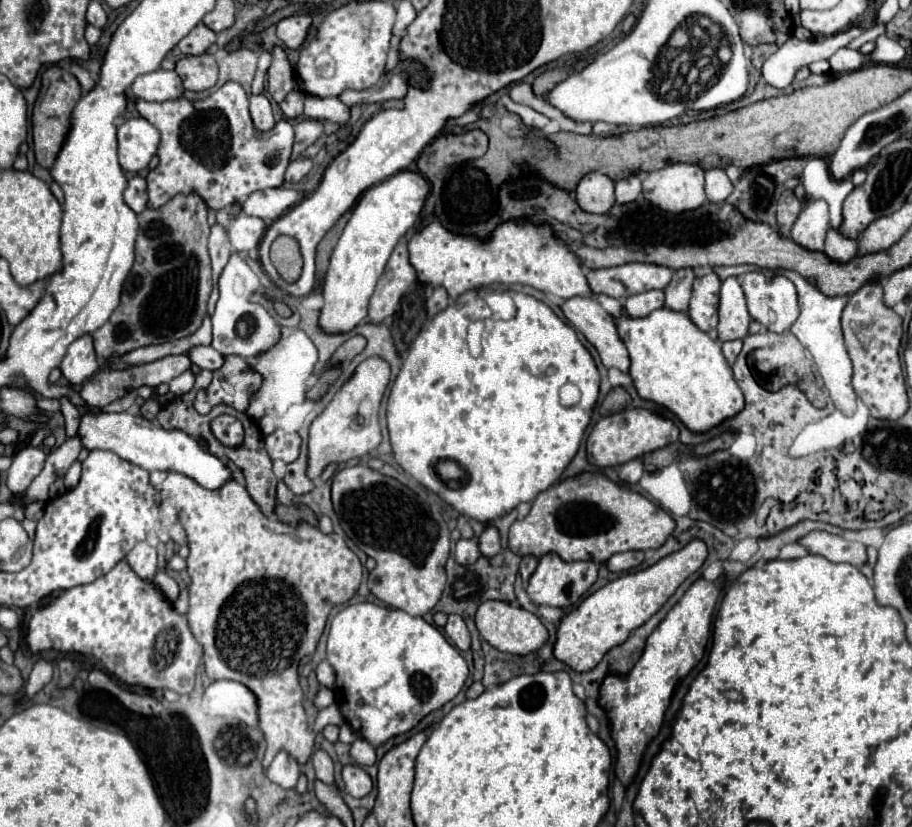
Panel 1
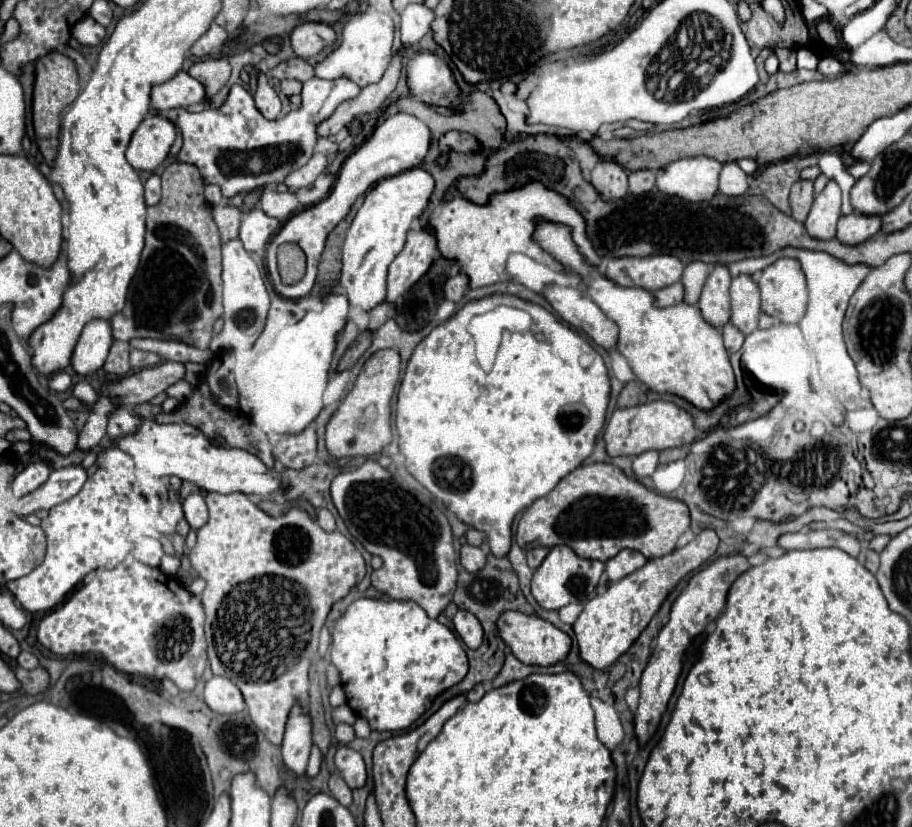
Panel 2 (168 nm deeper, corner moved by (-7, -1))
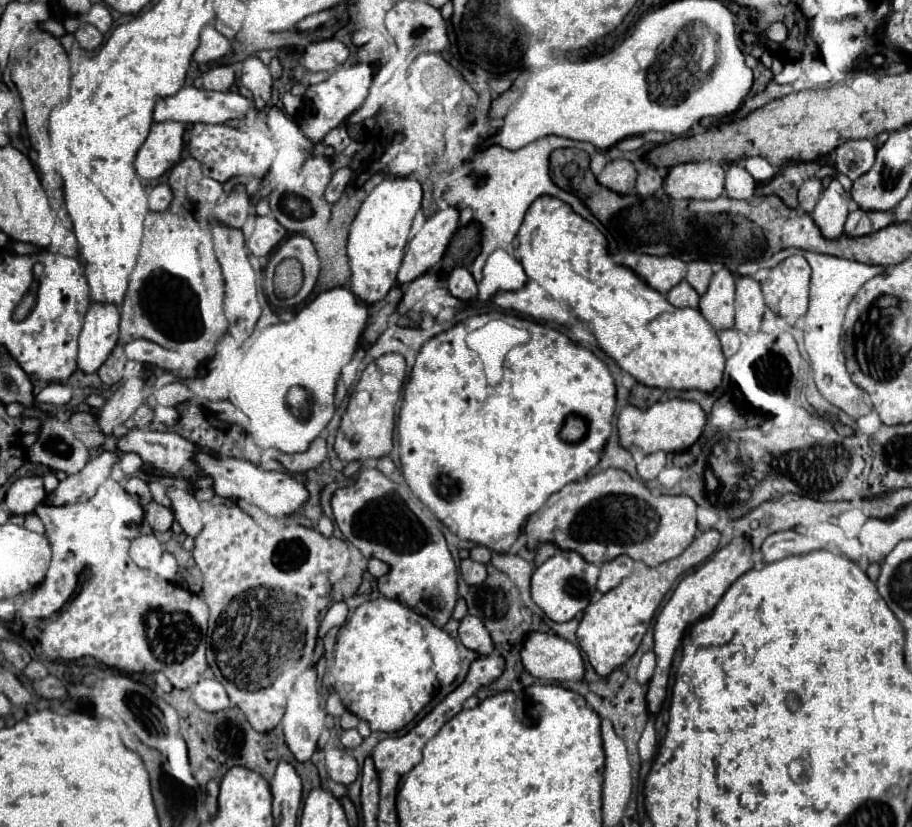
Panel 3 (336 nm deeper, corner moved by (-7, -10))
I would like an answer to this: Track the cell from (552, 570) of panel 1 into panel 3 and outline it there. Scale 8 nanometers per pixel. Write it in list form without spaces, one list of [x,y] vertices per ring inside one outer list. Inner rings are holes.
[[[560,551],[548,561],[544,561],[532,575],[532,599],[534,603],[552,619],[558,623],[570,621],[576,613],[584,611],[590,603],[590,597],[596,591],[600,569],[588,561],[584,561],[574,551]]]

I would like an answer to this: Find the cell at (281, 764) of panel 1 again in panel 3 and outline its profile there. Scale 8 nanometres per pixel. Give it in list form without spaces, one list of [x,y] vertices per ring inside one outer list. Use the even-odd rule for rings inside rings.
[[[312,667],[298,679],[294,693],[288,697],[286,713],[282,719],[282,731],[284,731],[286,747],[290,749],[290,753],[294,755],[294,759],[298,763],[310,761],[312,753],[316,751],[316,741],[324,729],[324,717],[326,717],[326,713],[320,709],[320,697],[316,691],[316,669]]]

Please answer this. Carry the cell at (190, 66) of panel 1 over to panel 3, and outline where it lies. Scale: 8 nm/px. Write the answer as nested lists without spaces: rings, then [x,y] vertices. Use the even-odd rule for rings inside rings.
[[[220,65],[210,69],[208,73],[200,75],[194,81],[194,87],[198,89],[212,89],[212,91],[228,91],[234,83],[234,71],[228,65]]]

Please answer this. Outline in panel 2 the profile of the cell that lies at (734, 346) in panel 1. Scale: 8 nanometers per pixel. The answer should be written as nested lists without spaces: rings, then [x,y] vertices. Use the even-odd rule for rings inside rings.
[[[730,322],[724,326],[722,330],[722,336],[724,336],[724,346],[726,350],[732,354],[732,352],[738,352],[742,348],[742,342],[744,342],[744,334],[740,330],[736,330],[736,326],[732,326]]]

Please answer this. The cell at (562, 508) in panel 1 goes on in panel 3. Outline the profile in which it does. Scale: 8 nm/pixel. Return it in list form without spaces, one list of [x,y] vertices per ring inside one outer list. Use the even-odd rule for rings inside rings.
[[[612,467],[578,483],[568,483],[530,515],[524,527],[528,549],[554,543],[564,551],[580,553],[588,563],[602,565],[628,555],[646,567],[678,557],[696,533],[696,503],[690,497],[652,495],[642,481],[634,481],[626,471]]]

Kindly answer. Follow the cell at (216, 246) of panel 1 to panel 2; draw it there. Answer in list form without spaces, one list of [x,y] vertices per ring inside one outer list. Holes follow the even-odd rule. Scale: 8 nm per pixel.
[[[214,206],[212,216],[214,216],[214,222],[218,224],[222,242],[238,238],[238,230],[240,230],[240,222],[242,222],[240,208],[236,208],[236,206]]]

